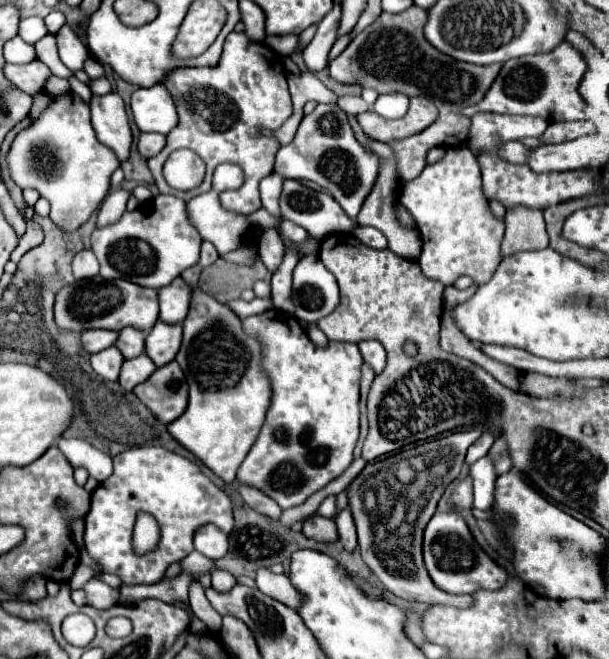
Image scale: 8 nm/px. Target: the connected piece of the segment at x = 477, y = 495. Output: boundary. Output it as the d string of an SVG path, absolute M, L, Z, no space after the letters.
M488 456L480 458L470 466L470 476L474 480L474 508L488 510L494 502L494 466Z

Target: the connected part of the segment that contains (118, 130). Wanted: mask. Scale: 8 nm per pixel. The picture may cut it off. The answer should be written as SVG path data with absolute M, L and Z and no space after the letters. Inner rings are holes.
M108 92L104 96L92 96L90 100L92 110L92 126L98 140L112 148L118 160L126 160L130 154L132 132L126 118L124 100L116 92Z

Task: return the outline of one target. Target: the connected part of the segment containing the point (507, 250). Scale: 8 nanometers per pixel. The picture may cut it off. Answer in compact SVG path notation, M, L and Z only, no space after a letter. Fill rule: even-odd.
M512 208L505 216L502 258L524 250L542 250L548 246L548 234L543 211L532 208Z

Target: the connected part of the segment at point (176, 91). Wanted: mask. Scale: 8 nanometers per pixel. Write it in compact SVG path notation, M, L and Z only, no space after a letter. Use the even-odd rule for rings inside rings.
M230 32L224 42L224 52L218 66L212 68L178 68L168 72L162 86L170 92L176 112L178 126L166 136L166 146L160 154L148 158L148 168L156 180L160 194L172 194L182 200L190 200L212 188L212 172L218 164L230 162L244 170L244 184L238 190L220 192L222 208L230 208L236 214L252 214L260 208L258 182L272 174L274 156L278 152L278 142L260 134L262 128L276 130L292 114L292 100L286 82L284 60L260 42L252 42L246 32ZM178 148L194 150L206 162L206 178L202 186L180 192L166 184L162 178L162 164ZM220 158L220 162L218 162Z

